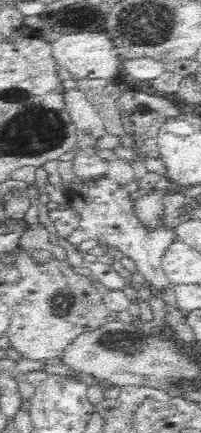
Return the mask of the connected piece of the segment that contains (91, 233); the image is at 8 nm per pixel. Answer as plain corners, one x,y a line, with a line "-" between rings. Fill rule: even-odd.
107,177
94,184
86,184
86,186
76,178
71,187
65,187
64,184
63,187
62,190
68,196
69,207
81,216
78,228
70,236
66,236
67,245
74,246
77,250
77,247
84,241
102,240
105,244
122,252
124,256
131,258
135,262
137,272
140,272
144,279
153,284
155,288
160,291
171,290
172,284
161,268
161,258
166,248
177,240
174,228
167,229
162,224
156,231
146,231
132,211
134,199
122,185
118,185

